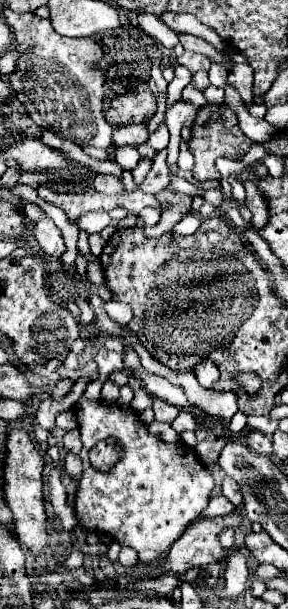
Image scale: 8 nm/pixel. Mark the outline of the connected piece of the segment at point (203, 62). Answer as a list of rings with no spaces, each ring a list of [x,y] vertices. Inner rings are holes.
[[[185,51],[181,57],[177,57],[177,63],[179,65],[185,65],[189,71],[199,71],[199,69],[209,69],[211,67],[211,61],[201,55],[201,53],[191,53],[191,51]]]

